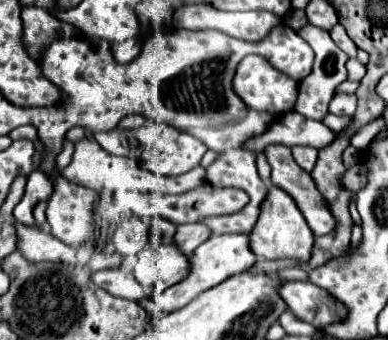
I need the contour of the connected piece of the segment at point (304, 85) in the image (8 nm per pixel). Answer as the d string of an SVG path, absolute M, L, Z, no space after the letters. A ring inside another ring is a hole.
M304 25L302 29L296 31L310 47L312 51L316 53L314 57L314 67L312 67L312 73L306 75L304 79L298 81L298 103L296 103L296 111L308 119L324 119L324 115L328 113L328 101L334 97L334 89L338 83L342 83L346 79L346 69L344 69L344 63L346 63L346 53L340 51L336 47L336 43L332 41L330 33L324 31L324 29L316 29L314 25Z

